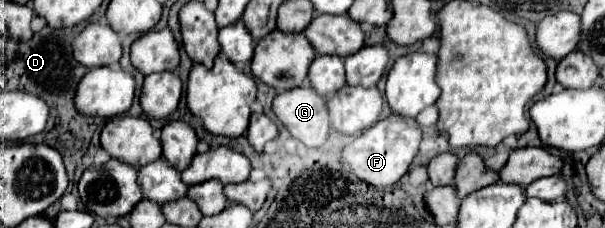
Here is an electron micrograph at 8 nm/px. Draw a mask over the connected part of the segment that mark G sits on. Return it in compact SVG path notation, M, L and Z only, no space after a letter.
M295 87L273 99L273 113L291 137L307 147L321 147L329 135L327 101L311 87Z

